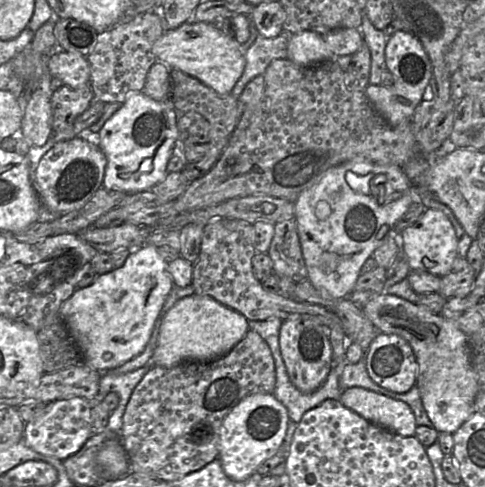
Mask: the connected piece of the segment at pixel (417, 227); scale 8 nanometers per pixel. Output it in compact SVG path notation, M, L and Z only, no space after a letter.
M425 209L420 218L399 234L400 249L404 252L410 270L424 271L442 277L446 275L458 256L455 231L446 217L438 210Z

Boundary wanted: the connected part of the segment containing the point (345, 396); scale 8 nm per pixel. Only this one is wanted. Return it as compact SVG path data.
M351 387L341 392L339 401L365 420L400 436L414 436L417 427L408 404L367 390Z

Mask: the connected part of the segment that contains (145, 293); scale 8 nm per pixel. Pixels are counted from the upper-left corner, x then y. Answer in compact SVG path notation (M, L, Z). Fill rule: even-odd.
M143 245L132 250L122 266L98 275L87 287L77 288L62 304L59 317L77 346L82 363L103 373L139 355L148 343L154 323L173 285L166 260L154 246Z

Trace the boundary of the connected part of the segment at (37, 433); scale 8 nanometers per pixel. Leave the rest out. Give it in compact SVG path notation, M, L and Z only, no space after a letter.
M81 397L55 400L48 403L40 416L25 423L25 444L45 456L65 460L77 453L92 435L92 403Z

